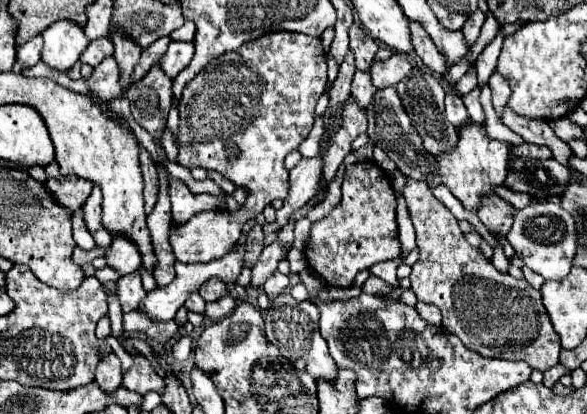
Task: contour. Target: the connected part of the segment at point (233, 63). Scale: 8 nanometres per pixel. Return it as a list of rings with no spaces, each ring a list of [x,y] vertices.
[[[267,33],[265,37],[257,37],[253,41],[247,41],[245,45],[241,45],[237,51],[231,51],[231,53],[225,53],[213,61],[209,61],[205,65],[205,69],[201,73],[197,73],[197,77],[193,81],[187,83],[187,87],[183,89],[183,95],[181,95],[181,101],[177,105],[179,109],[179,135],[177,135],[177,141],[179,141],[179,155],[177,155],[177,163],[191,169],[191,167],[203,167],[203,169],[215,169],[219,171],[223,177],[227,177],[235,187],[245,187],[247,189],[247,201],[243,205],[239,205],[239,211],[231,213],[227,211],[203,211],[203,213],[197,213],[193,215],[187,223],[183,225],[175,225],[171,223],[171,231],[169,231],[169,243],[173,247],[173,255],[175,259],[183,261],[183,263],[209,263],[213,259],[221,259],[225,253],[229,253],[229,249],[233,249],[233,245],[237,243],[239,235],[241,235],[241,227],[249,221],[249,219],[255,219],[267,205],[271,205],[275,199],[285,199],[287,197],[287,189],[289,189],[289,171],[283,167],[283,159],[287,153],[295,151],[301,141],[309,135],[311,127],[313,127],[313,113],[315,113],[315,105],[319,101],[319,97],[323,95],[323,89],[325,89],[325,83],[327,83],[327,53],[323,49],[323,43],[321,39],[317,37],[309,37],[309,35],[301,35],[301,33]]]

